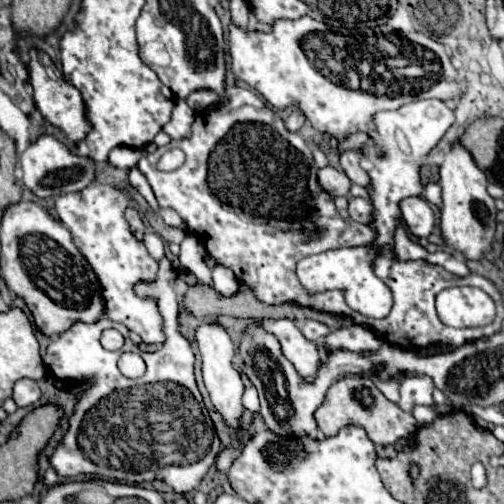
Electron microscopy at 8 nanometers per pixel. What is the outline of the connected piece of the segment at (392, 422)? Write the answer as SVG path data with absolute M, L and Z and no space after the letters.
M348 375L348 377L342 377L340 381L336 381L328 393L326 393L326 399L324 403L316 409L314 413L316 421L318 421L318 427L324 435L336 435L342 427L346 425L360 425L366 429L366 433L370 435L370 439L376 443L376 445L390 445L390 443L396 443L398 439L406 439L410 437L418 425L416 425L416 419L412 417L412 413L406 413L402 411L396 403L388 401L382 391L374 385L372 379L368 377L360 377L360 375Z

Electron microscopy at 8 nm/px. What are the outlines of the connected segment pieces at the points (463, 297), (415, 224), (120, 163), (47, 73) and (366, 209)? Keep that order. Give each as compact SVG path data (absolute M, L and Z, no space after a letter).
M450 287L436 295L436 311L450 327L484 327L494 321L496 305L482 289Z
M424 197L402 199L400 211L402 211L402 219L404 219L404 223L412 235L416 235L418 239L420 237L426 239L432 233L434 223L436 223L436 215Z
M116 147L110 153L110 165L118 167L118 169L130 169L132 165L136 165L142 157L142 151L130 151L128 147Z
M38 49L30 51L30 61L28 61L28 79L34 87L34 103L40 109L40 113L56 127L60 127L74 143L82 141L86 131L90 131L90 125L86 123L86 111L84 111L84 101L82 95L76 87L70 87L64 79L56 77L56 65L48 61L48 57L44 53L40 53Z
M352 197L348 201L348 213L358 223L370 223L370 201L362 197Z

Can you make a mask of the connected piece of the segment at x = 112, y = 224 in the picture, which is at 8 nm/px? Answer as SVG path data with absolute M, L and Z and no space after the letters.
M112 185L86 187L76 193L58 195L54 209L58 219L70 231L74 243L78 245L84 259L90 263L98 283L102 287L102 303L104 303L104 317L110 321L126 325L130 331L136 331L144 343L162 343L162 317L158 315L156 303L146 303L144 299L136 297L132 285L140 279L154 279L158 271L158 261L146 251L144 243L138 241L130 229L130 223L124 217L130 199Z

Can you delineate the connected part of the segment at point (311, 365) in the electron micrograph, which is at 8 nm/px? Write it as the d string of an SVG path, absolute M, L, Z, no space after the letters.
M264 319L262 327L266 327L266 331L278 337L284 357L292 361L296 371L306 381L312 381L320 365L320 353L316 345L302 335L296 321L294 319Z

